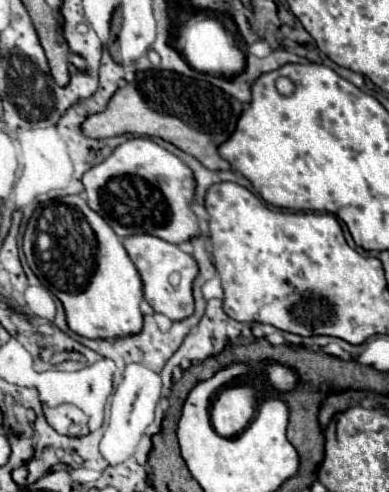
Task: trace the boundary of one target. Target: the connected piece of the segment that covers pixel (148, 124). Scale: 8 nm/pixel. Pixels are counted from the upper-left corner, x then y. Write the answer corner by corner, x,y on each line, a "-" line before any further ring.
142,71
142,81
120,87
108,101
108,107
84,119
80,129
92,139
116,137
124,133
160,137
196,157
206,169
230,169
218,155
218,145
232,135
240,113
242,103
208,81
174,73
172,83
172,73
164,75
158,71

